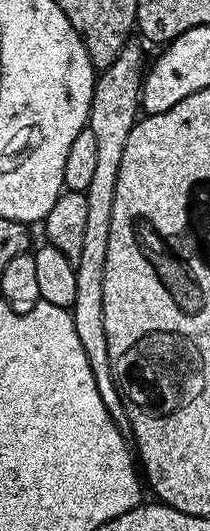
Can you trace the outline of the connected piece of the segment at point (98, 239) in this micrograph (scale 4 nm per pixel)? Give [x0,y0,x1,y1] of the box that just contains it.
[70,43,146,438]

